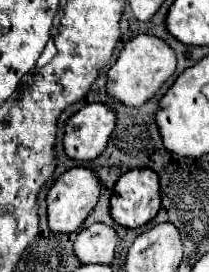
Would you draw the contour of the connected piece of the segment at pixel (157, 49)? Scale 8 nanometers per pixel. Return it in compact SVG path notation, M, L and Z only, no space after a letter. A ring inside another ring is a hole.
M139 34L123 46L117 62L107 70L107 86L105 86L107 94L125 106L133 106L133 108L141 106L155 96L159 86L169 76L173 76L175 66L177 66L177 60L171 46L167 46L163 40L155 36Z

